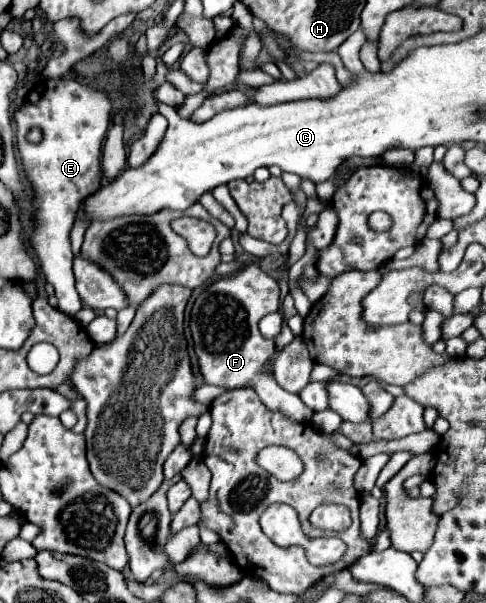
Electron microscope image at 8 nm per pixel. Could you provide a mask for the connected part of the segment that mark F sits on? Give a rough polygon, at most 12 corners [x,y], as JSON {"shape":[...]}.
{"shape":[[249,264],[213,282],[189,322],[205,384],[253,386],[269,410],[313,411],[267,372],[257,324],[279,286]]}

